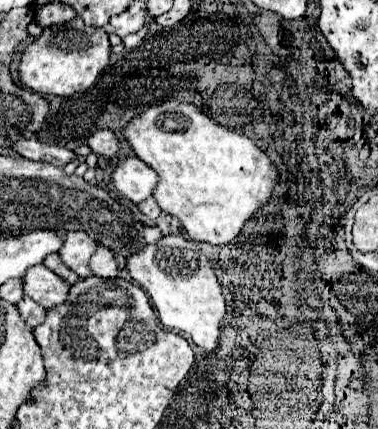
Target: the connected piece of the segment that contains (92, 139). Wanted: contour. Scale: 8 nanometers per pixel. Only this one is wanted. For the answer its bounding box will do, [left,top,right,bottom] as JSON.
[86,129,120,159]

